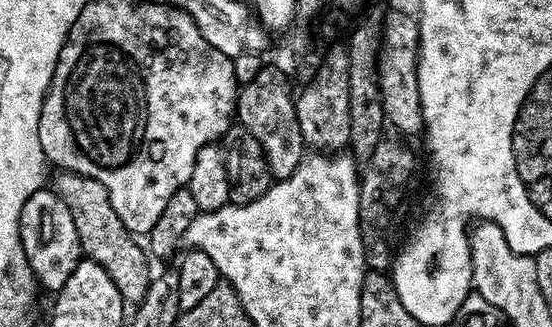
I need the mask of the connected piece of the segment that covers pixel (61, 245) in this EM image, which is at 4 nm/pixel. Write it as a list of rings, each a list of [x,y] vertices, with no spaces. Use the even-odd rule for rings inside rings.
[[[42,190],[31,194],[21,211],[21,241],[27,254],[27,262],[38,285],[49,294],[56,294],[63,282],[71,278],[77,263],[83,258],[79,234],[76,233],[75,219],[71,211],[53,190]]]

